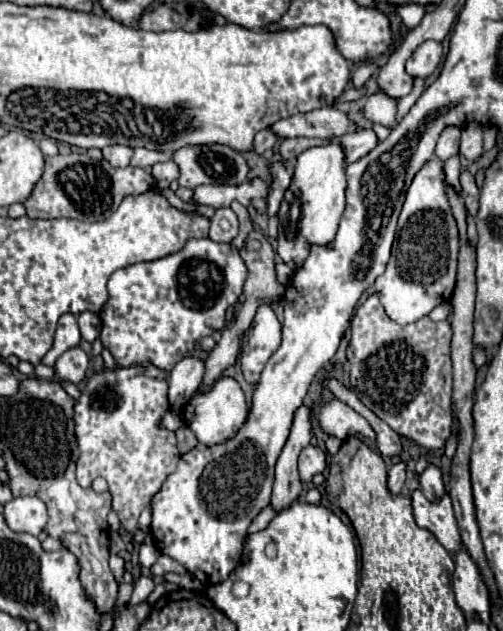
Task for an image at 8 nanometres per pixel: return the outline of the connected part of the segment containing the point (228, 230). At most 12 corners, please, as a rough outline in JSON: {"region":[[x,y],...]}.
{"region":[[220,208],[210,218],[210,238],[232,242],[238,218],[230,208]]}

